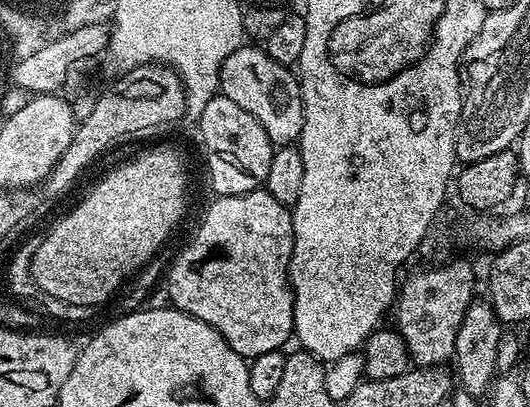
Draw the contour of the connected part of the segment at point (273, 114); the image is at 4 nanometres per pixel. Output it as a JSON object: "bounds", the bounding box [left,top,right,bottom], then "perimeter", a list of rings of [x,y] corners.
{"bounds":[218,43,304,147],"perimeter":[[[243,43],[222,64],[218,76],[221,96],[232,99],[248,111],[264,127],[270,144],[275,147],[294,145],[301,138],[304,127],[302,86],[293,68],[281,65],[254,43]]]}

